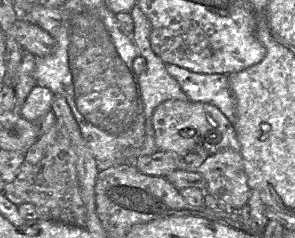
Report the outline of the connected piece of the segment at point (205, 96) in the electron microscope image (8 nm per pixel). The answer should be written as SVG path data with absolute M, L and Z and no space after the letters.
M165 64L165 69L180 85L190 101L216 106L234 125L236 100L226 74L196 73L175 64Z

